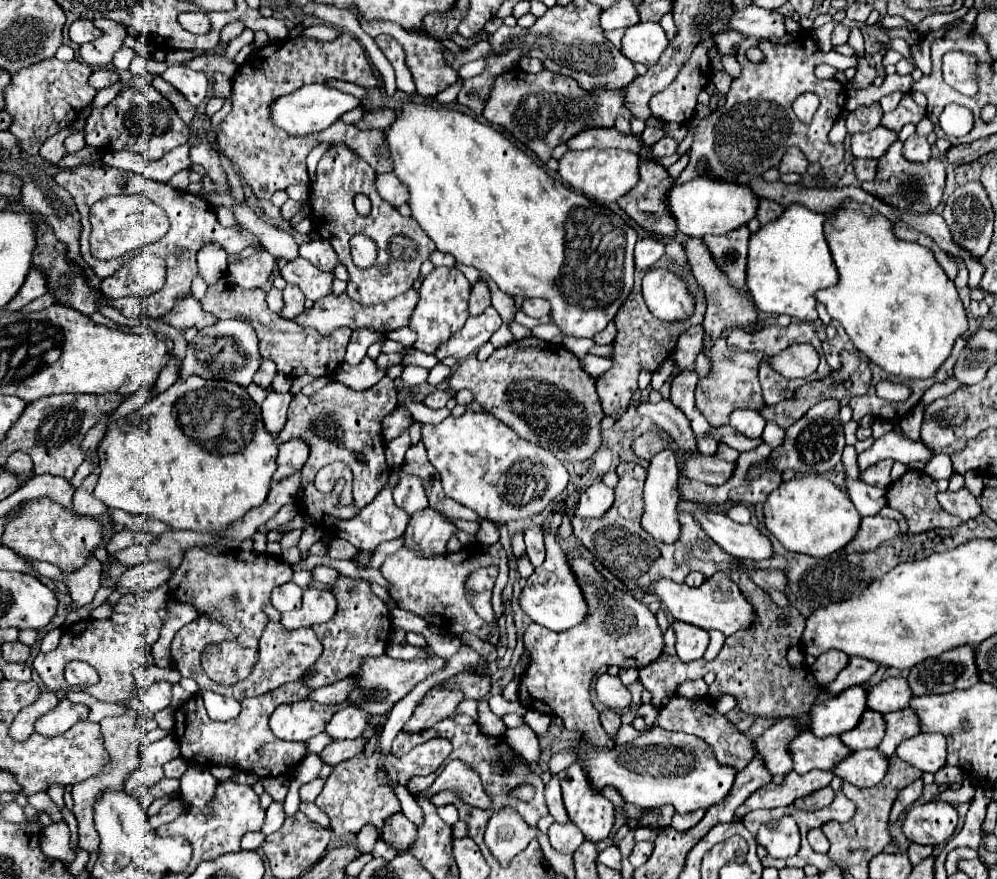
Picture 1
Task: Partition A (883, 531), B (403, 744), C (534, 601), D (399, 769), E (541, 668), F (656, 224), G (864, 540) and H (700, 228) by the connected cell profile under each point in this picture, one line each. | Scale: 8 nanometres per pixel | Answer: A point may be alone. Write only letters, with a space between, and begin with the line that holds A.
A G
B
C
D
E
F
H

